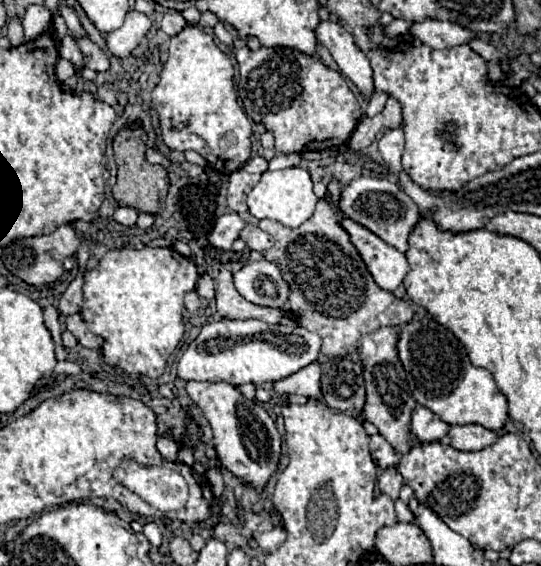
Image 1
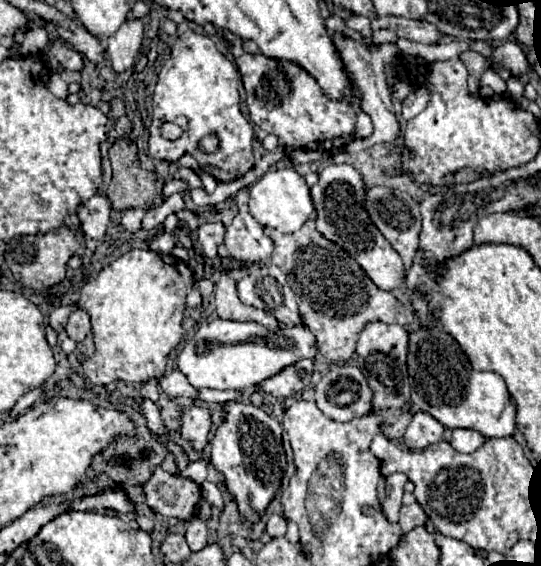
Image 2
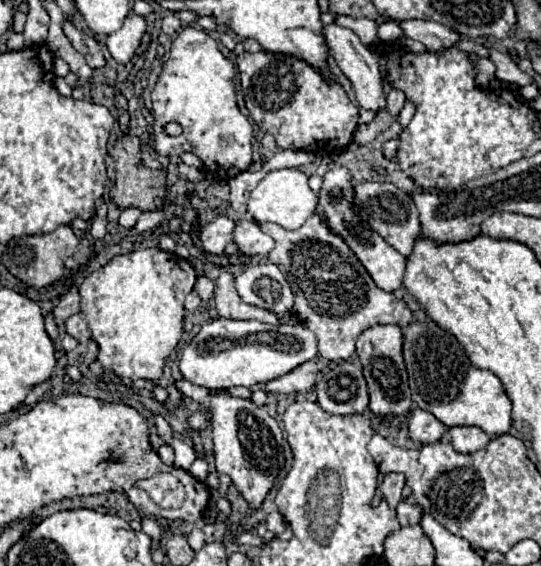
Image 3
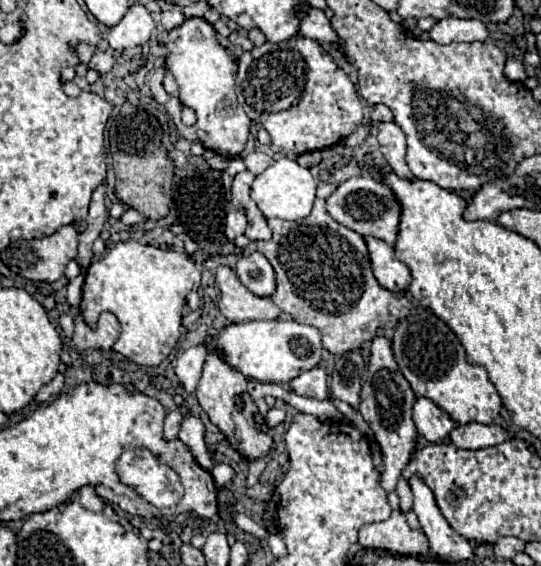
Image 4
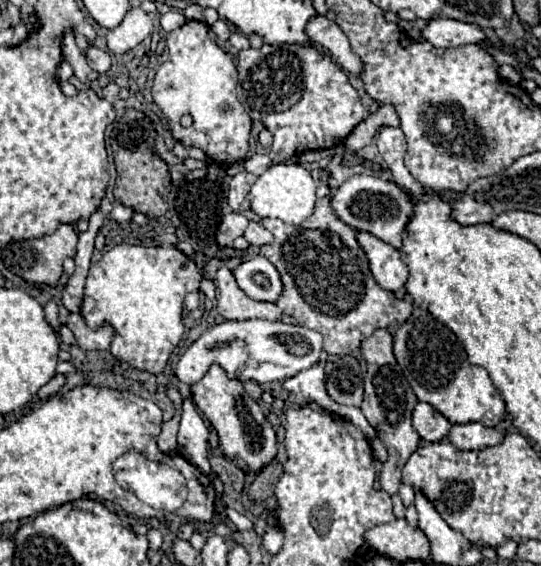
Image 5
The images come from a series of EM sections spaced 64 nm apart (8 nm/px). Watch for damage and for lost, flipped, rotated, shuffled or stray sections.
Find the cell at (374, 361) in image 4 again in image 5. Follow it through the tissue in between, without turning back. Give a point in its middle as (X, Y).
(388, 406)

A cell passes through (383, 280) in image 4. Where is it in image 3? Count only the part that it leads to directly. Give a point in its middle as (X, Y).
(387, 267)

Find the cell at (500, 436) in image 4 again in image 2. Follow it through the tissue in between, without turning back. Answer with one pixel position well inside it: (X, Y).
(464, 440)

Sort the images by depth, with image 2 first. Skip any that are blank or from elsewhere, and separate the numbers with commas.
2, 3, 1, 5, 4

